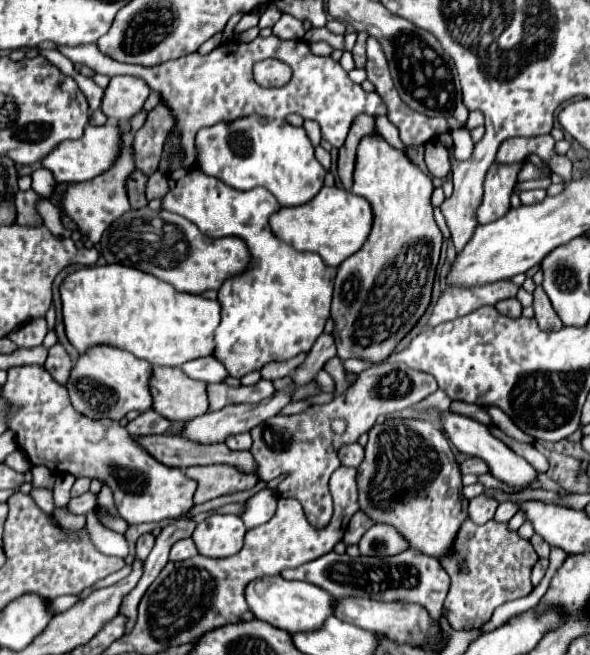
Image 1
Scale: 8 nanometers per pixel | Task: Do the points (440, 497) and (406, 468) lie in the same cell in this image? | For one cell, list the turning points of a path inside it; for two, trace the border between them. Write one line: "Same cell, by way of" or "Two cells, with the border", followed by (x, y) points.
Same cell, by way of (424, 483)

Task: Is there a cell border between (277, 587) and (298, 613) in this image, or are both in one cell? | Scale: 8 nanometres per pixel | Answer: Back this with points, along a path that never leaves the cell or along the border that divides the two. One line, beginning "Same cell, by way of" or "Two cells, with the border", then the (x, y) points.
Same cell, by way of (296, 614)

